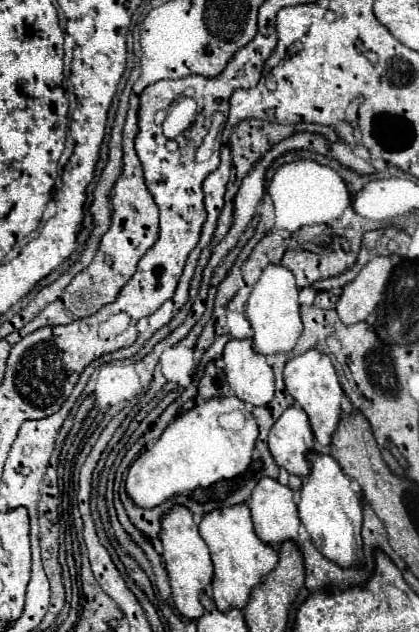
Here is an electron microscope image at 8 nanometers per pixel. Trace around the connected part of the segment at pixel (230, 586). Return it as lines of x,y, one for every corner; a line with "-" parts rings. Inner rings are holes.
234,505
220,511
206,513
200,523
200,535
210,547
212,563
214,563
214,579
212,579
212,599
220,611
244,609
250,591
264,581
264,577
276,567
278,553
262,543
252,527
248,505

